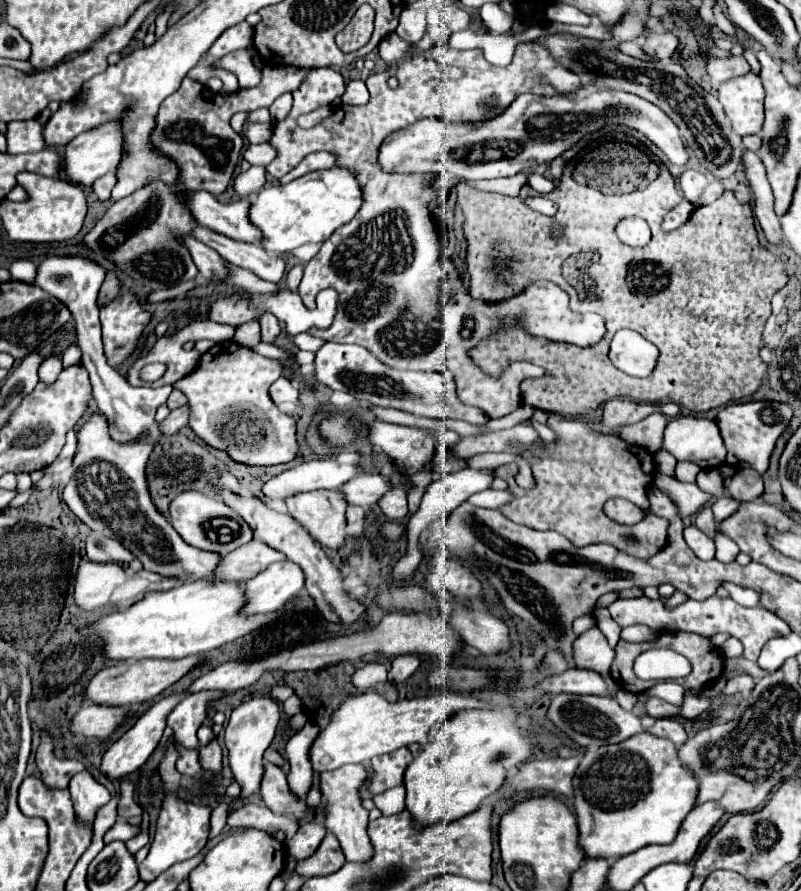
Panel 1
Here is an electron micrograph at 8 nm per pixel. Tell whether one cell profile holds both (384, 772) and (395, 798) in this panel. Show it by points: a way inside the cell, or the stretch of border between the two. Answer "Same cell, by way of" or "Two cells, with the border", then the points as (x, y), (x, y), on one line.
Two cells, with the border (374, 796), (379, 793), (384, 793), (385, 791), (387, 791), (387, 789), (392, 789), (393, 787), (397, 787), (404, 784)

